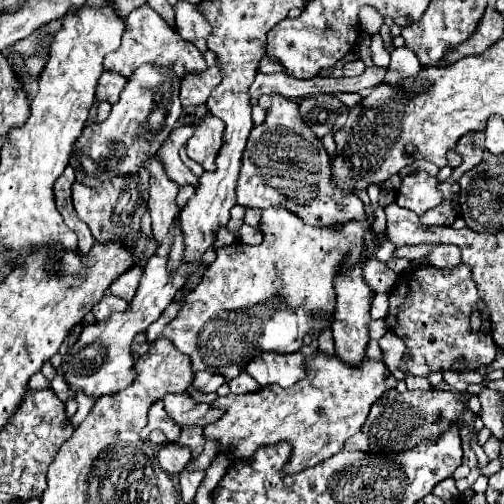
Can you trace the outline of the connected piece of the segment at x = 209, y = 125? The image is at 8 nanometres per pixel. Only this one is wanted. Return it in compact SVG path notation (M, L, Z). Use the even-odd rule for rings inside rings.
M214 115L194 121L194 135L186 143L186 151L188 157L198 161L206 171L216 169L214 159L222 147L222 131L224 123Z

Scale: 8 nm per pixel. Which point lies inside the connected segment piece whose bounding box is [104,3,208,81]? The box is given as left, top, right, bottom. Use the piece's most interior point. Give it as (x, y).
(148, 38)

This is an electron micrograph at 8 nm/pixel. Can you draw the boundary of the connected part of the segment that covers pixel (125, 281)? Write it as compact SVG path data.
M132 265L126 273L122 273L112 285L110 285L110 291L120 297L120 299L126 299L130 303L130 299L134 299L136 291L138 291L138 283L142 279L142 267L140 265Z

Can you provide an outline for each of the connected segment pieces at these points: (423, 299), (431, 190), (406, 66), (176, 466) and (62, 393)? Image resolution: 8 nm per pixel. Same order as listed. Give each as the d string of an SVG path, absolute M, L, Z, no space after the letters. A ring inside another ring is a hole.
M460 265L456 269L416 267L400 277L396 289L390 293L388 327L406 341L404 355L410 355L410 363L402 363L400 369L412 375L426 377L430 371L454 369L454 361L464 357L468 369L478 369L496 359L496 343L490 335L488 311L478 299L476 283L470 277L470 269ZM472 307L478 307L484 317L482 331L472 331L468 315Z
M416 171L414 175L406 175L402 179L402 187L398 189L398 199L410 203L410 209L416 215L424 215L428 209L442 203L442 191L438 191L438 179L428 175L426 171Z
M400 47L392 53L390 65L386 67L384 83L396 87L402 79L414 77L420 69L422 69L422 63L418 63L418 57L414 55L414 51L410 51L408 47Z
M168 443L160 449L158 459L160 459L160 467L166 473L180 473L186 467L186 463L190 461L190 451L184 447L178 447L174 443Z
M60 373L50 381L50 387L58 395L58 399L62 399L62 401L66 401L72 395L72 391L68 389L68 385L66 385L66 381L64 381L64 377Z

